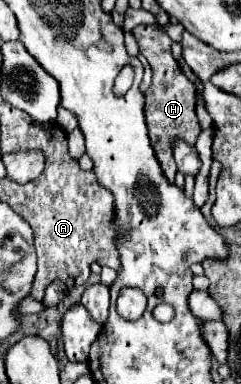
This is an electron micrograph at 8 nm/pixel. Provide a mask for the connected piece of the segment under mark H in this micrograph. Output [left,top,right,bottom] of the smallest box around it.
[131,25,201,183]

